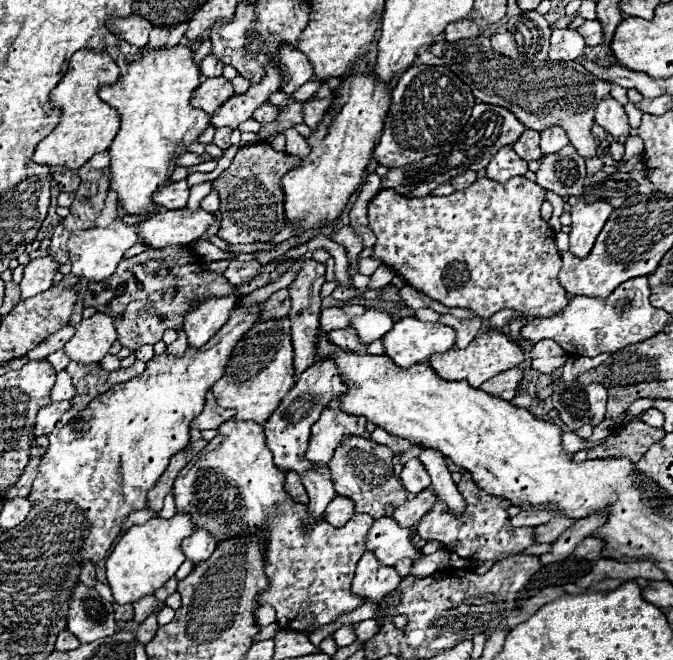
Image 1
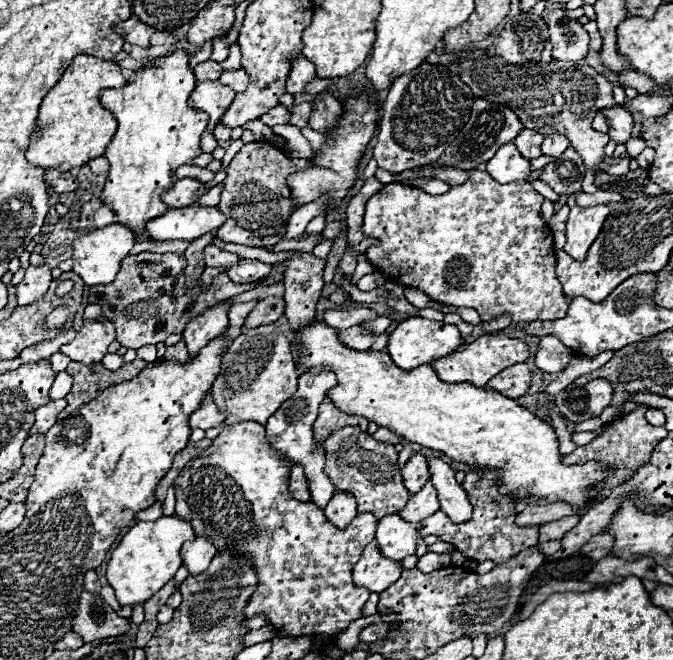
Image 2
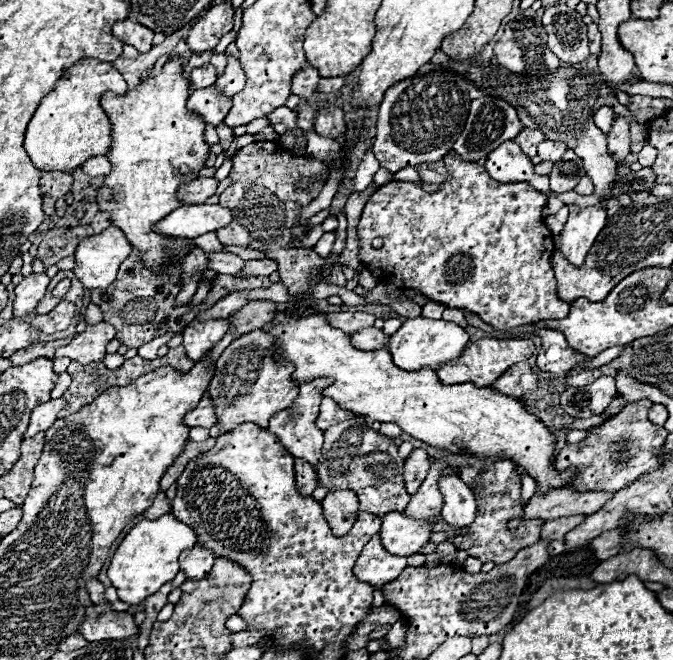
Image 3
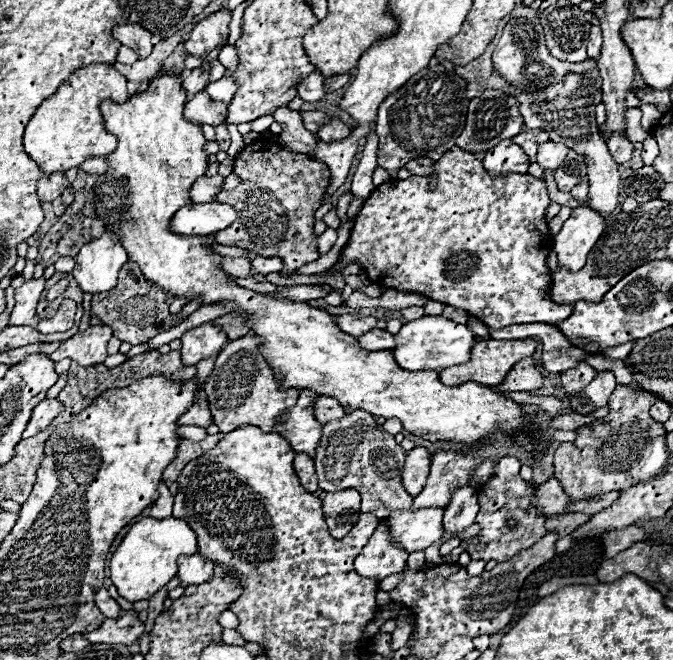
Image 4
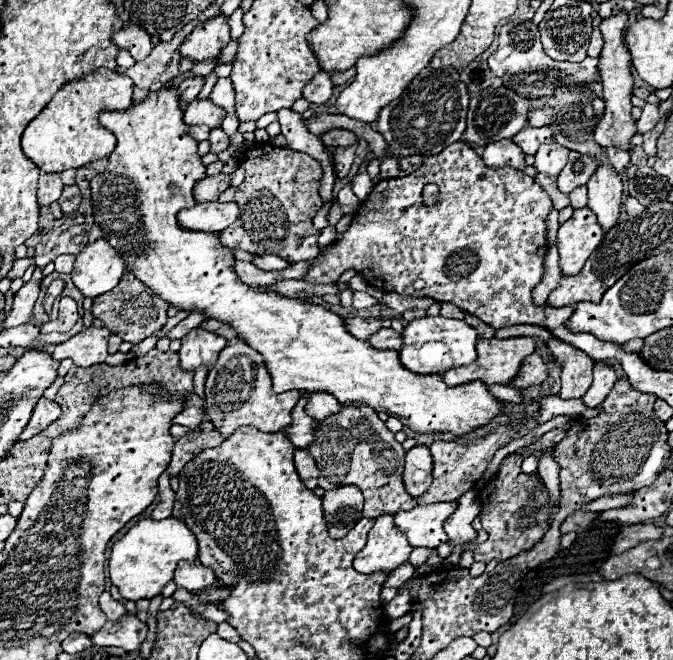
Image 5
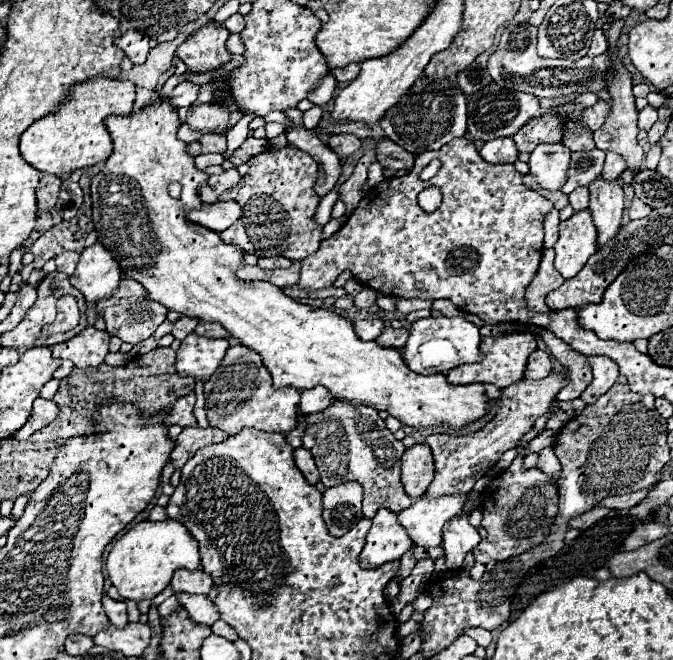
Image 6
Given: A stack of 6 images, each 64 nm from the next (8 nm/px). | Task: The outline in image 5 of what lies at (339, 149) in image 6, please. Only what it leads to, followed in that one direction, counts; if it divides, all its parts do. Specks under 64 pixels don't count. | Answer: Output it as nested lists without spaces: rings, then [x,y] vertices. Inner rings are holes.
[[[330,130],[322,134],[322,142],[330,148],[348,148],[348,146],[354,146],[358,138],[350,130]]]

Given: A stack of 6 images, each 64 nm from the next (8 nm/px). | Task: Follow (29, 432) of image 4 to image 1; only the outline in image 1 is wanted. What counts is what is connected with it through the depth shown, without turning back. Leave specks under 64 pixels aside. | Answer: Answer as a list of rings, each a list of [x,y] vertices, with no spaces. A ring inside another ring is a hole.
[[[52,402],[50,406],[40,408],[36,416],[36,426],[34,426],[34,436],[46,436],[50,430],[56,426],[60,416],[70,408],[70,402]]]

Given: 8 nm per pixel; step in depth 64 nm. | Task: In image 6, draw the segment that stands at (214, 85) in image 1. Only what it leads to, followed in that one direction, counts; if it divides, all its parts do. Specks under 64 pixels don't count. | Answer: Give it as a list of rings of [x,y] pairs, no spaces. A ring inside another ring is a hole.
[[[202,104],[188,112],[188,126],[200,130],[202,134],[226,134],[228,132],[230,112],[216,104]]]

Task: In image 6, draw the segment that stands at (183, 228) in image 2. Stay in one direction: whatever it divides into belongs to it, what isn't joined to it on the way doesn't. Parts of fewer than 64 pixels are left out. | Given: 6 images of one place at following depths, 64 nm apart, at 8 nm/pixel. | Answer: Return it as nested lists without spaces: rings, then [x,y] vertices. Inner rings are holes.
[[[234,200],[214,202],[214,204],[202,206],[200,210],[192,210],[192,214],[188,214],[188,220],[200,226],[206,226],[214,232],[222,232],[240,218],[240,210],[242,210],[240,204]]]

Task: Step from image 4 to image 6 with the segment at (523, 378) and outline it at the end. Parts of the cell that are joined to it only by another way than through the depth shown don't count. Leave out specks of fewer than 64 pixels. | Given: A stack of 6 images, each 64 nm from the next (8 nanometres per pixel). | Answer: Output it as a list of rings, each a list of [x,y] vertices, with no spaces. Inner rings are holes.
[[[536,350],[530,354],[528,358],[528,366],[526,366],[526,378],[530,380],[538,380],[538,378],[544,378],[548,376],[552,370],[552,362],[550,362],[550,356],[542,350]]]

